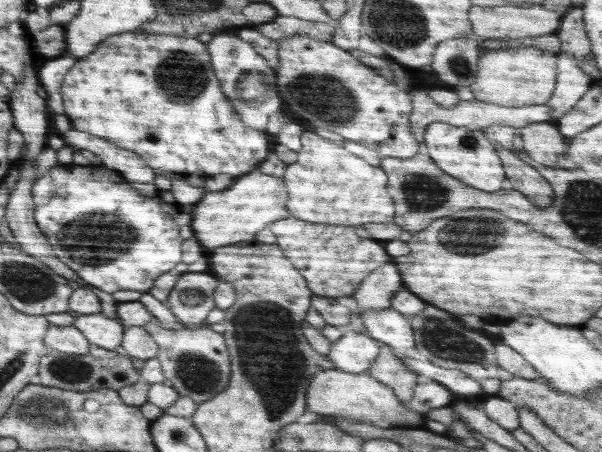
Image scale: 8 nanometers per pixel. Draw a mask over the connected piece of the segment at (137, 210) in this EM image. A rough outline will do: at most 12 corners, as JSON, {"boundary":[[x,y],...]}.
{"boundary":[[101,166],[51,167],[37,226],[103,292],[181,262],[161,200]]}

